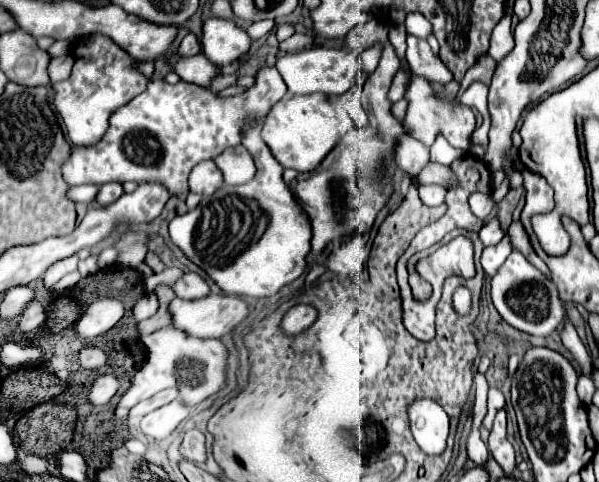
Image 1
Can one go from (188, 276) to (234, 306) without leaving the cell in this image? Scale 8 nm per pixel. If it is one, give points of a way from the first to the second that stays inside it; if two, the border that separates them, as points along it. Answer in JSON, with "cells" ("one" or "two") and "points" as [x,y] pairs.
{"cells":"two","points":[[176,296],[184,300],[195,300],[201,299],[201,297],[206,297],[207,295],[209,295],[210,292]]}

